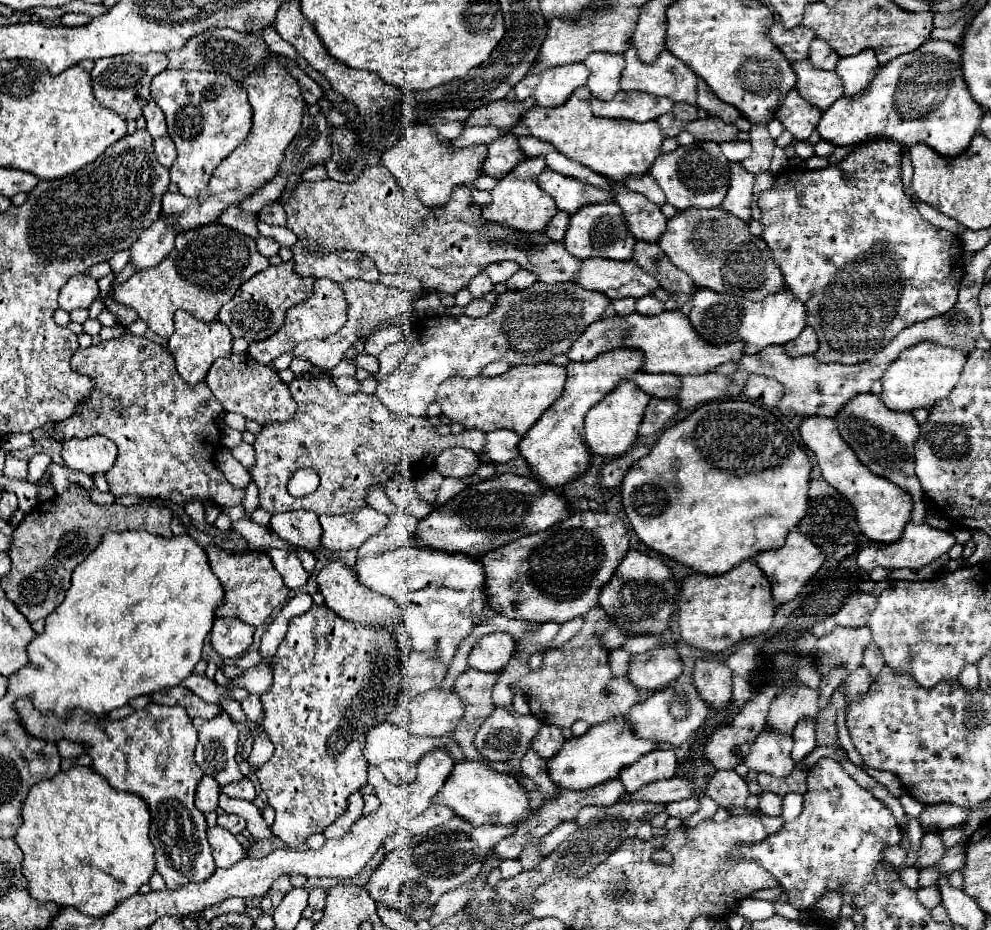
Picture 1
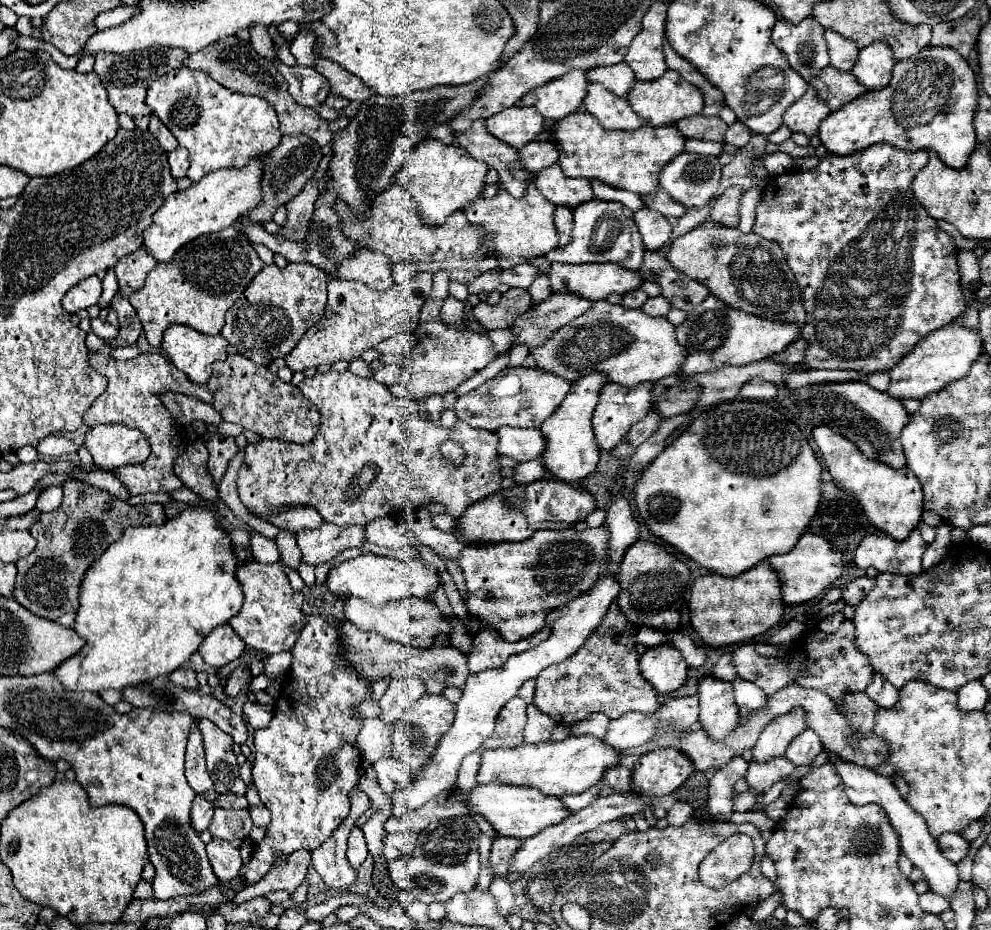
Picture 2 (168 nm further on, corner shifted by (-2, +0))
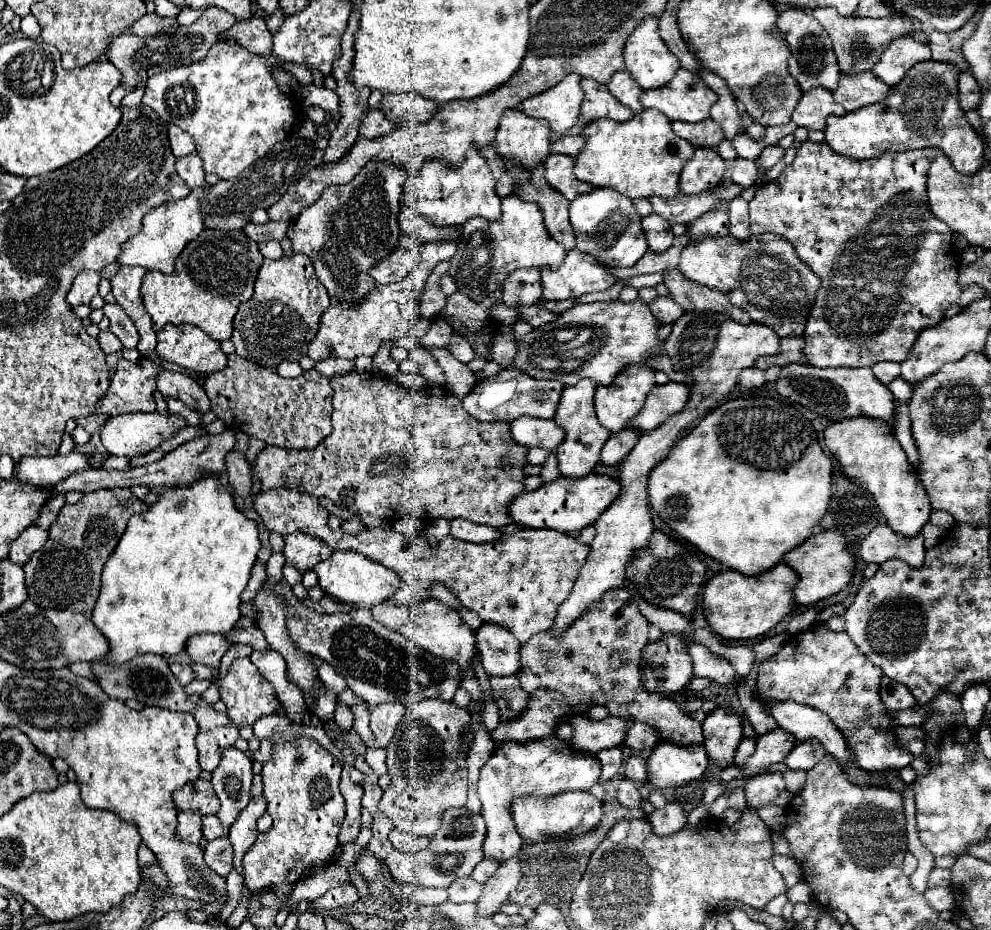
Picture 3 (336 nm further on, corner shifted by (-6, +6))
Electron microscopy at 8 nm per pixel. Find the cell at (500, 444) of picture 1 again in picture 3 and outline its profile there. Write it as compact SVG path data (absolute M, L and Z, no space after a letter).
M518 417L510 423L512 439L524 447L540 447L546 451L556 451L556 447L564 439L564 429L556 427L556 423L534 419L534 417Z

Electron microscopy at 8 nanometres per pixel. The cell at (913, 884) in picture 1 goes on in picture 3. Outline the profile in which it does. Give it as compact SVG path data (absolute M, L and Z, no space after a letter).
M932 869L930 871L930 877L928 877L928 887L948 887L950 885L950 875L952 871L950 869Z

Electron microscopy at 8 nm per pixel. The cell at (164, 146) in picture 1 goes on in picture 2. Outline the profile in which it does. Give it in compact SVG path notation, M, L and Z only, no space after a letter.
M178 147L176 151L172 151L168 155L168 161L170 161L170 167L172 167L172 177L174 179L180 179L180 177L186 177L186 171L190 167L188 163L188 151Z

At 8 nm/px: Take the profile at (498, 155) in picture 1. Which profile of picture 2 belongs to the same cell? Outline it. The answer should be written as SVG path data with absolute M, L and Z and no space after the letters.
M532 141L532 145L524 145L524 149L518 151L518 155L528 171L538 173L540 169L556 163L560 151L552 141Z

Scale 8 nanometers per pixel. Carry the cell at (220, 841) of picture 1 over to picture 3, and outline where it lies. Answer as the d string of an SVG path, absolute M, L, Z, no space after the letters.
M228 837L214 839L204 849L204 859L212 871L216 871L220 877L226 877L234 869L234 849Z

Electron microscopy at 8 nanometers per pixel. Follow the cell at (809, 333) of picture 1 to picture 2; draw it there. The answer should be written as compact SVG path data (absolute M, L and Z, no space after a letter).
M796 339L782 353L778 353L774 357L774 361L784 363L784 365L800 365L800 363L804 363L804 349L806 349L806 343L802 339Z

